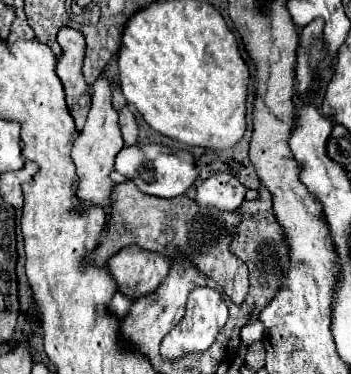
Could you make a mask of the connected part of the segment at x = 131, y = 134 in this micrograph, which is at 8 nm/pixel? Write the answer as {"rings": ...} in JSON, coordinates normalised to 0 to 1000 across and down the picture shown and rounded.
{"rings":[[[362,283],[339,289],[339,342],[345,342],[345,358],[350,358],[350,374],[356,385],[390,385],[390,326],[385,326],[385,310],[373,305],[373,294],[362,294]]]}

